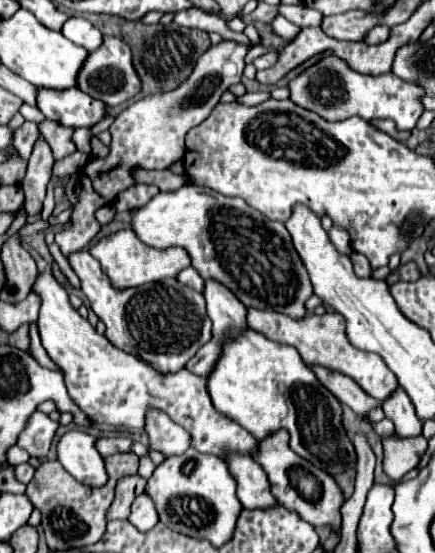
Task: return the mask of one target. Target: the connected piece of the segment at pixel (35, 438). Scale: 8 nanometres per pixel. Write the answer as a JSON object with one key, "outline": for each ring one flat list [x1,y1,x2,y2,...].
{"outline":[[34,412,32,414,32,422,28,422,28,426,22,430,18,444,20,448,24,448,30,456,46,456,46,452,50,450,50,444,54,440,58,422,50,420,48,414,44,412]]}

